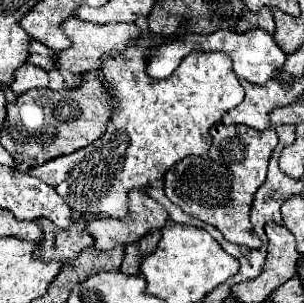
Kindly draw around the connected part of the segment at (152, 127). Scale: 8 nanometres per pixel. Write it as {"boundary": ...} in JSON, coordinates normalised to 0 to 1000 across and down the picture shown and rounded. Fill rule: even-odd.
{"boundary":[[[497,116],[497,135],[484,135],[477,122],[457,122],[451,135],[438,135],[438,149],[424,149],[424,162],[411,162],[411,175],[398,175],[398,188],[345,188],[345,208],[332,221],[339,274],[352,287],[359,333],[378,333],[378,373],[352,413],[345,446],[306,479],[260,492],[253,505],[227,505],[135,551],[89,558],[95,578],[168,611],[240,696],[266,710],[339,710],[385,723],[418,716],[418,637],[438,624],[470,630],[503,597],[536,591],[536,578],[563,551],[576,551],[595,525],[622,512],[674,512],[694,485],[688,426],[727,406],[727,386],[799,333],[799,287],[760,228],[753,182],[740,175],[628,175],[595,201],[563,254],[530,267],[497,261],[477,241],[477,175],[490,175],[503,149],[530,149],[543,135],[556,129]]]}

